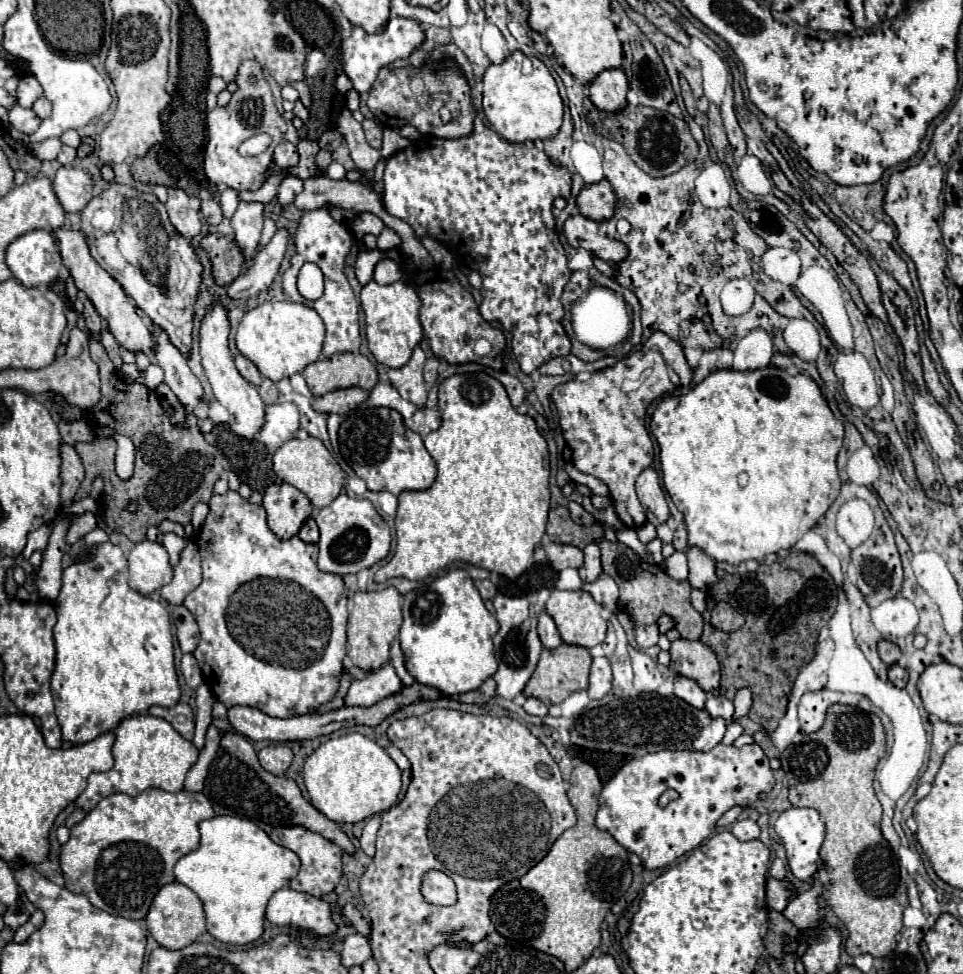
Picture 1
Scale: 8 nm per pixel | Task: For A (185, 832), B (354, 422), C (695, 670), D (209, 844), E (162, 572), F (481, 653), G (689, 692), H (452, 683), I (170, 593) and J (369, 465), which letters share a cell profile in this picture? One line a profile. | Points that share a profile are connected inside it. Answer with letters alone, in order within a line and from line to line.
A
B J
C
D
E
F H
G
I

